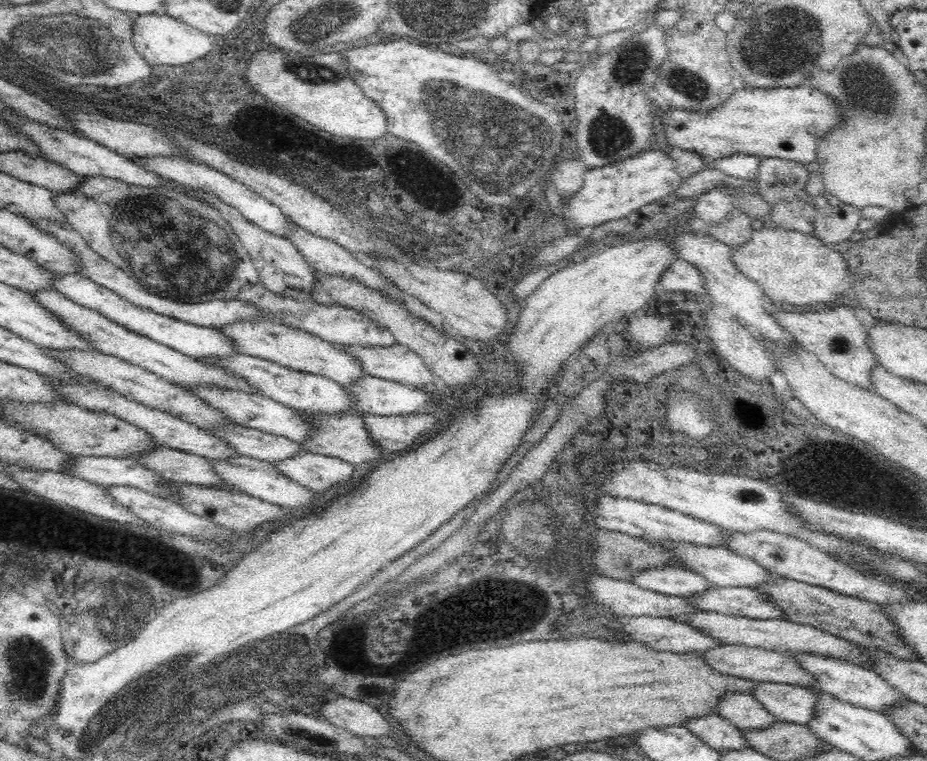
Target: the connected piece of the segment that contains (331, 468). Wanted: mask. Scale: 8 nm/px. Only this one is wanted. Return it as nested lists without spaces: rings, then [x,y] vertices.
[[[308,451],[274,465],[290,480],[316,492],[350,482],[355,472],[354,465],[346,461]]]

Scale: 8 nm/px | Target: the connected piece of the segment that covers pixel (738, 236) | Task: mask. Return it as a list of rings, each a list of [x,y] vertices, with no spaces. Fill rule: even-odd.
[[[736,208],[733,210],[731,217],[719,225],[708,226],[705,230],[711,237],[727,246],[742,248],[744,244],[750,242],[752,236],[752,219],[746,213]]]

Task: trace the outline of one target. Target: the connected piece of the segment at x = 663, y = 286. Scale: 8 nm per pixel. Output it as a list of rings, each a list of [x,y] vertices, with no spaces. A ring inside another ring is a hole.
[[[679,259],[660,278],[659,290],[686,292],[696,294],[696,296],[705,296],[708,292],[700,270],[696,269],[692,263]]]

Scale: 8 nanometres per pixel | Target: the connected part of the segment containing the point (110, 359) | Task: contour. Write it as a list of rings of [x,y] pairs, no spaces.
[[[45,349],[45,353],[48,356],[61,360],[80,374],[85,374],[92,379],[96,379],[96,381],[100,381],[102,385],[110,387],[112,391],[116,391],[119,395],[129,396],[146,406],[180,418],[190,424],[196,425],[198,428],[214,430],[220,427],[227,427],[228,425],[238,425],[223,412],[210,406],[203,398],[192,393],[192,391],[167,382],[145,368],[131,365],[121,358],[102,354],[100,351],[80,351],[78,349],[69,351]]]

